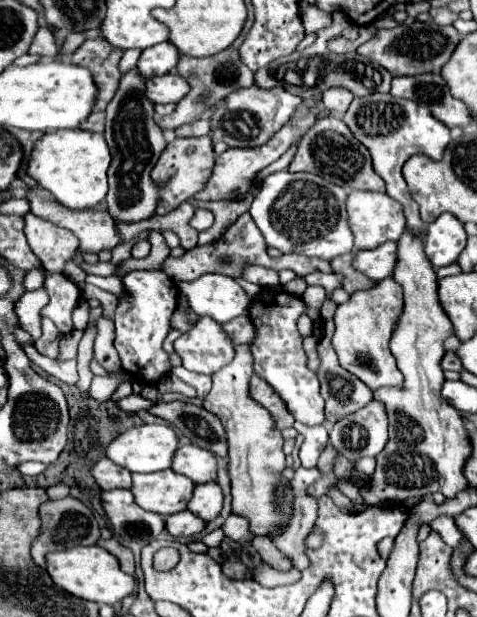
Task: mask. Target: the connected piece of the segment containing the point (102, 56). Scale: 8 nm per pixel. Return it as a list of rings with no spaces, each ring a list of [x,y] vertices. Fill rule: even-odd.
[[[97,36],[97,38],[89,38],[71,56],[73,64],[91,70],[95,86],[97,86],[95,106],[99,110],[107,108],[107,104],[111,102],[111,98],[115,96],[115,90],[119,86],[121,74],[117,70],[117,64],[121,60],[121,54],[123,54],[123,50],[109,46],[107,42],[103,42],[103,38]]]

